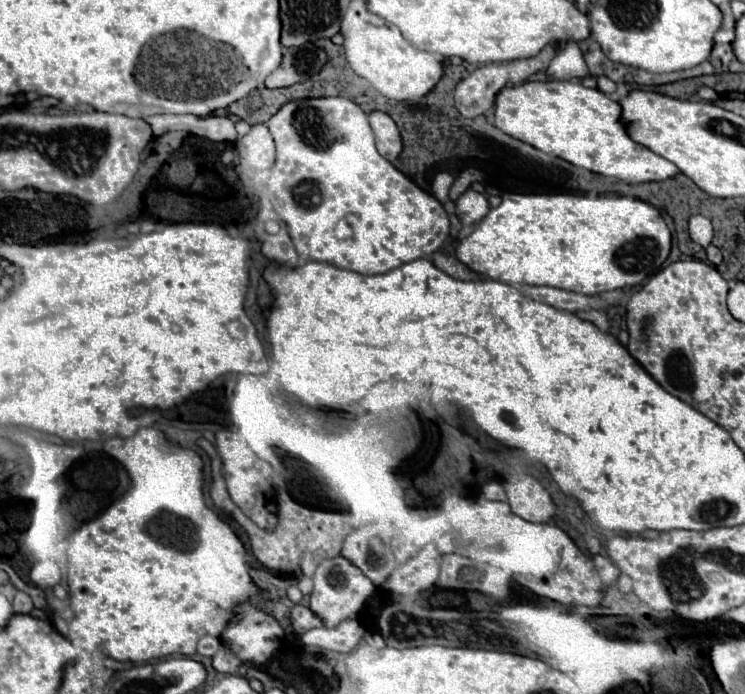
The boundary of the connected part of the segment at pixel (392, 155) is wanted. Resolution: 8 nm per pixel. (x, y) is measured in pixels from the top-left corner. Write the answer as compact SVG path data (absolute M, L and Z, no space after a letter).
M370 112L368 118L370 118L370 126L374 130L374 136L376 136L378 152L386 160L394 162L398 158L398 154L402 152L402 138L400 138L398 126L384 112Z

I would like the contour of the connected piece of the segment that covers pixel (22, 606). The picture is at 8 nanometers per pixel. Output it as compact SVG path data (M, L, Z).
M18 592L16 594L16 612L32 612L34 610L34 604L32 604L32 598L24 592Z

